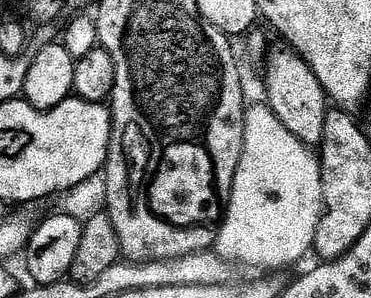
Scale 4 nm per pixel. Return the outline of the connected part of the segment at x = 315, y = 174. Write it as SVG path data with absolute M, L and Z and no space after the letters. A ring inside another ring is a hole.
M249 106L244 112L244 148L240 153L240 163L236 166L236 176L232 179L231 198L240 199L236 207L229 206L222 216L216 233L215 254L221 259L227 259L233 265L246 263L250 267L288 267L296 263L304 254L313 250L316 241L316 230L320 224L320 217L324 213L324 194L320 180L320 160L309 148L304 146L301 139L292 133L280 121L271 107ZM261 191L264 195L276 198L276 212L269 219L259 223L252 219L248 227L244 222L248 219L248 203L240 199L243 195L256 195Z

